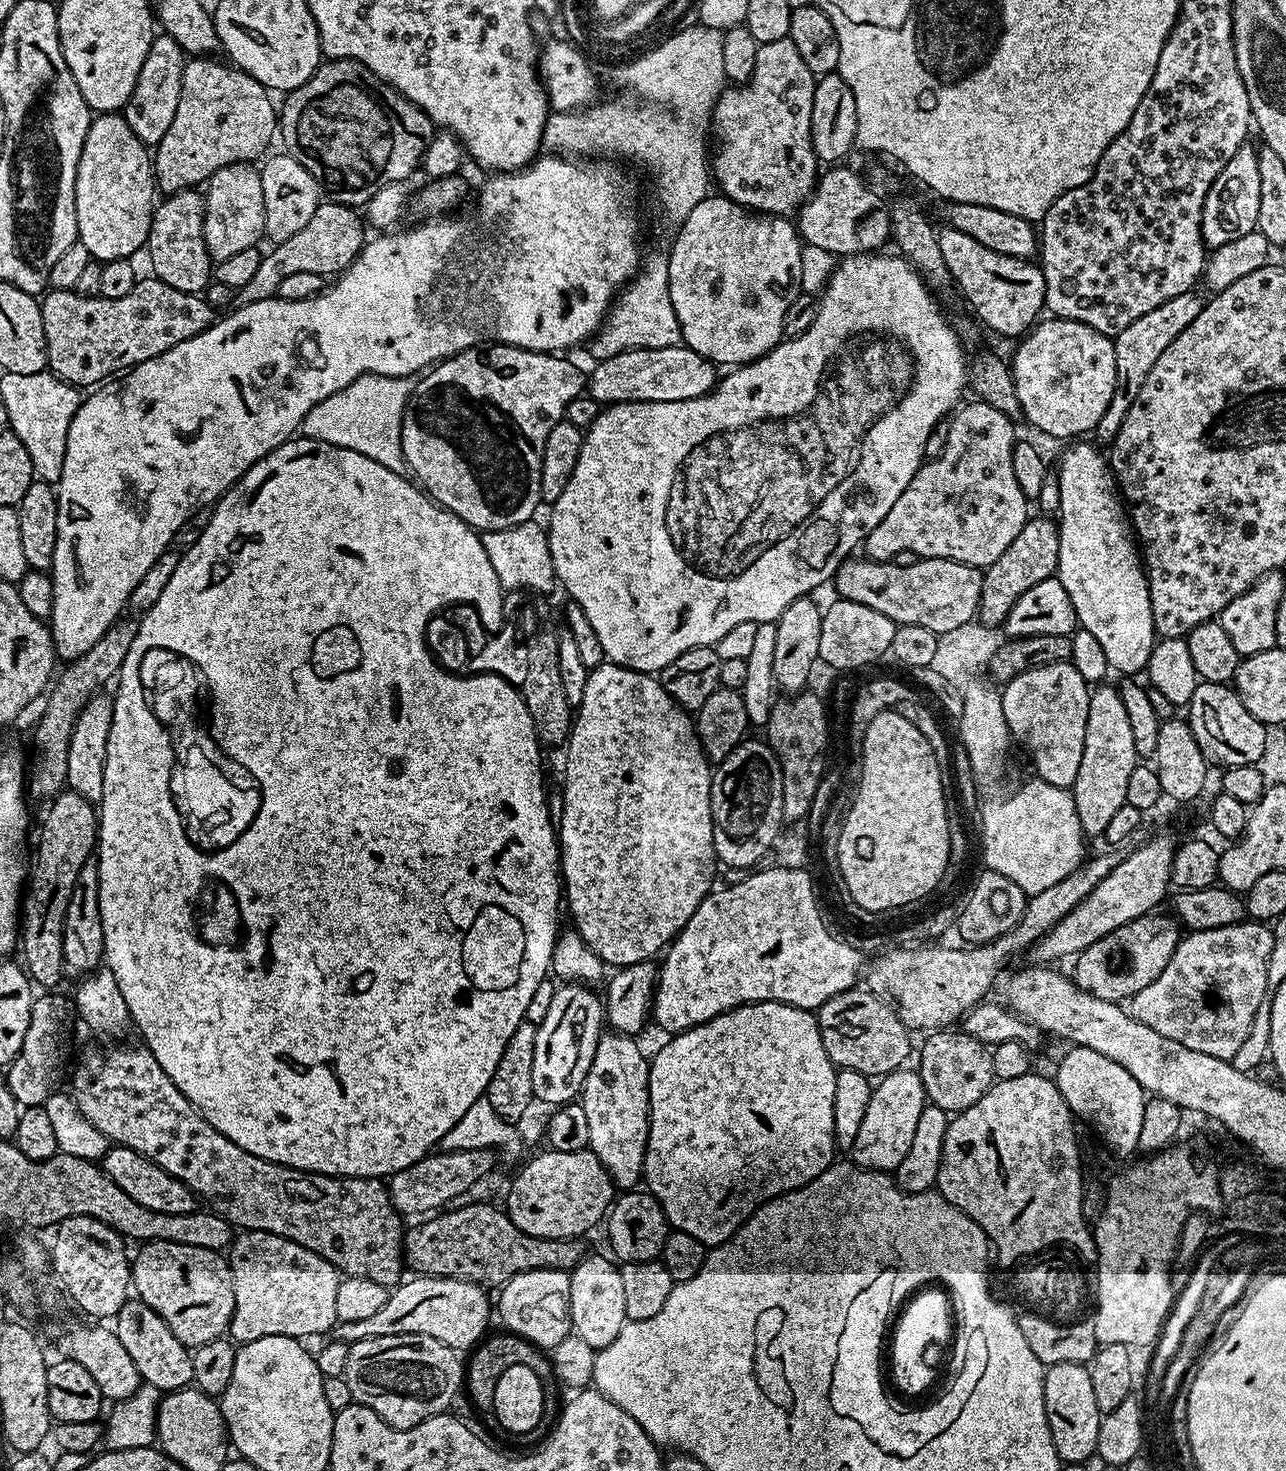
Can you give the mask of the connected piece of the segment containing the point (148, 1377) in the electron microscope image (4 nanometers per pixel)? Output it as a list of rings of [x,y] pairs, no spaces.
[[[130,1298],[122,1306],[122,1310],[114,1318],[114,1330],[118,1334],[118,1342],[126,1346],[130,1358],[134,1358],[134,1366],[138,1366],[141,1381],[156,1387],[162,1394],[177,1392],[193,1383],[192,1352],[174,1334],[170,1334],[170,1326],[162,1322],[162,1318],[150,1306],[146,1306],[138,1298]]]

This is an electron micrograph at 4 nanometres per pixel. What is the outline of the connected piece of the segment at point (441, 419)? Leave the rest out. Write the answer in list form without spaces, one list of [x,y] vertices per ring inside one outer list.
[[[492,342],[487,346],[467,348],[465,352],[450,356],[447,360],[441,360],[439,364],[425,371],[415,381],[412,395],[408,398],[408,405],[404,408],[402,418],[402,454],[407,471],[418,481],[419,487],[427,492],[441,508],[445,508],[447,512],[453,512],[455,516],[462,518],[462,522],[466,522],[477,532],[506,530],[507,527],[518,526],[519,523],[524,523],[537,515],[536,507],[541,507],[542,504],[540,498],[542,449],[546,447],[546,437],[549,436],[550,430],[554,430],[554,426],[558,426],[560,420],[565,419],[570,402],[578,399],[586,388],[586,372],[583,372],[574,361],[567,360],[566,357],[567,355],[564,354],[531,352],[525,348]]]

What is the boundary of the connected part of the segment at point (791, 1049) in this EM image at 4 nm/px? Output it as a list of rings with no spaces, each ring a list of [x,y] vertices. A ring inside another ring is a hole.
[[[773,1000],[739,1004],[729,1012],[718,1014],[665,1040],[668,1041],[657,1050],[656,1057],[651,1057],[648,1066],[648,1145],[642,1180],[647,1191],[662,1206],[665,1218],[675,1231],[690,1234],[690,1238],[698,1238],[698,1242],[705,1246],[724,1244],[741,1228],[757,1206],[806,1186],[834,1163],[835,1156],[832,1155],[838,1152],[834,1138],[834,1082],[838,1069],[830,1062],[826,1046],[822,1046],[822,1034],[815,1015],[809,1009],[795,1008]]]

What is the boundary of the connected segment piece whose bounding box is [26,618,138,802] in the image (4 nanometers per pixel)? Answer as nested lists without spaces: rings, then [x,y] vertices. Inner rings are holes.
[[[121,618],[76,660],[65,663],[59,669],[50,691],[47,693],[48,705],[32,732],[32,756],[30,752],[30,771],[26,776],[26,792],[33,801],[51,801],[57,792],[67,785],[66,757],[70,750],[70,734],[74,730],[74,722],[78,722],[78,714],[82,714],[82,706],[91,696],[97,695],[108,679],[119,677],[122,662],[133,655],[130,645],[138,634],[138,623],[135,619]]]

